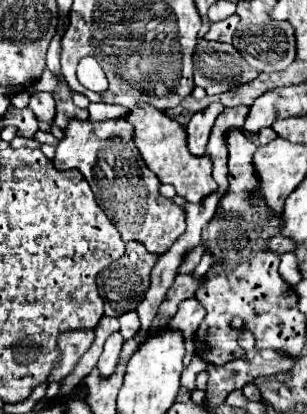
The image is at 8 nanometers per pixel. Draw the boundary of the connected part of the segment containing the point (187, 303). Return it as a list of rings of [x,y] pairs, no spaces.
[[[193,297],[193,299],[185,299],[181,301],[181,307],[179,311],[175,313],[175,317],[171,319],[171,327],[175,331],[181,331],[185,335],[185,339],[193,339],[195,333],[197,333],[197,327],[199,323],[203,321],[205,317],[205,309],[201,307],[201,303]]]

